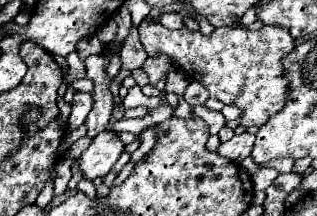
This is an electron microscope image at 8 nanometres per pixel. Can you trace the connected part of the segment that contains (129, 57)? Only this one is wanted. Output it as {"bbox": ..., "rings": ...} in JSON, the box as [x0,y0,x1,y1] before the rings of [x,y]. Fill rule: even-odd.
{"bbox":[121,26,147,70],"rings":[[[131,26],[129,36],[125,38],[125,44],[123,44],[123,48],[121,48],[123,68],[129,68],[129,70],[141,68],[141,64],[143,64],[145,60],[147,60],[147,52],[143,50],[143,44],[139,42],[137,26]]]}

